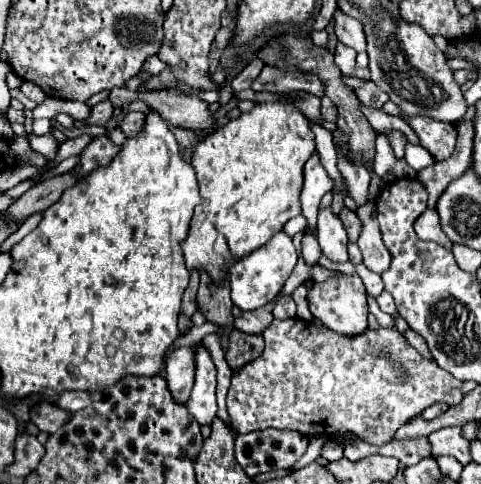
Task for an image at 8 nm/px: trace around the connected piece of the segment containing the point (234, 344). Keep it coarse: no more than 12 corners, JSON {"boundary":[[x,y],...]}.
{"boundary":[[228,335],[226,363],[238,371],[262,355],[262,335]]}

